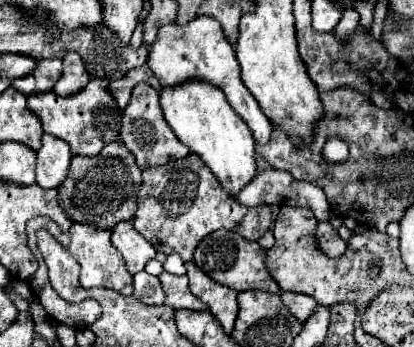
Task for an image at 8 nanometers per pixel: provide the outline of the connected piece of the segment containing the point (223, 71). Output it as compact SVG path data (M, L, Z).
M198 16L198 18L190 20L184 26L178 26L178 24L162 26L158 30L158 36L156 36L154 44L150 46L146 64L156 74L156 78L160 80L162 86L176 86L176 84L182 84L182 82L186 82L190 78L206 80L206 82L218 86L220 90L224 90L230 106L248 124L248 128L252 130L256 142L258 144L266 144L268 142L268 138L272 134L272 124L266 118L266 114L260 110L260 106L254 100L254 96L244 86L234 46L226 40L220 24L214 18Z

